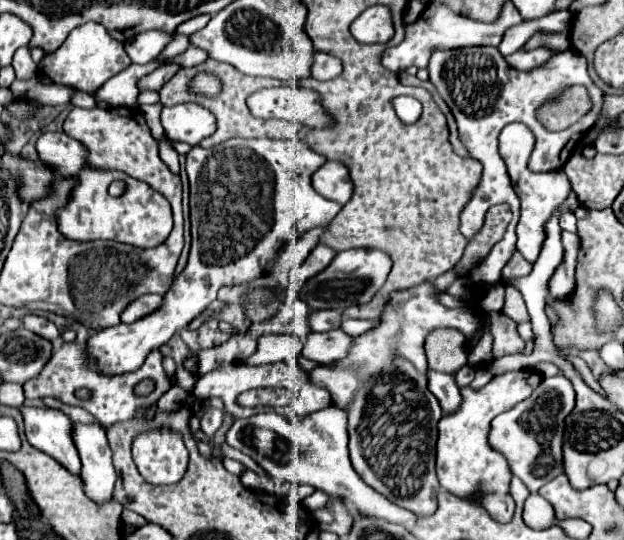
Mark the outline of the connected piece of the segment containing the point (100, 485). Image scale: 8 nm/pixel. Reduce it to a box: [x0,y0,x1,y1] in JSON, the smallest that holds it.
[71,422,117,504]

